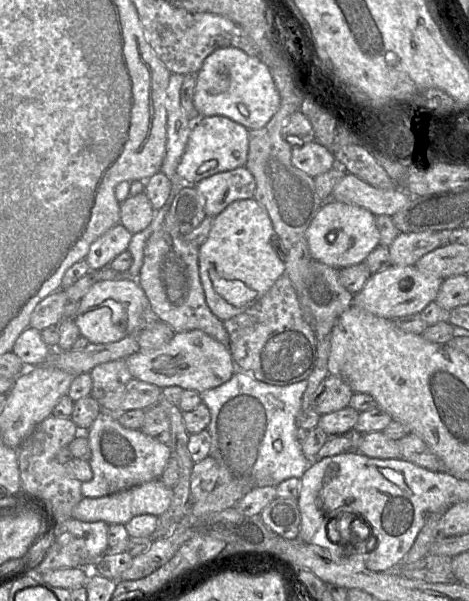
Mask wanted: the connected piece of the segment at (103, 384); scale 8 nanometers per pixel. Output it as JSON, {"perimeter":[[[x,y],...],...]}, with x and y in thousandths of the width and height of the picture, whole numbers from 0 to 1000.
{"perimeter":[[[267,597],[217,604],[190,621],[198,634],[192,659],[205,666],[213,666],[230,654],[267,642],[284,629]]]}

